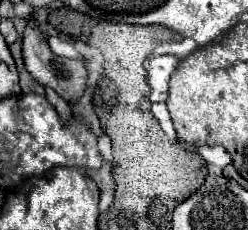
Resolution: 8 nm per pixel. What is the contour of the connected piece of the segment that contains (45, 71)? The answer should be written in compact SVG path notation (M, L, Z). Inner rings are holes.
M30 20L24 36L24 62L28 72L42 84L54 88L66 102L74 102L84 92L86 68L80 60L60 58L56 56L46 42L42 40L42 32Z

